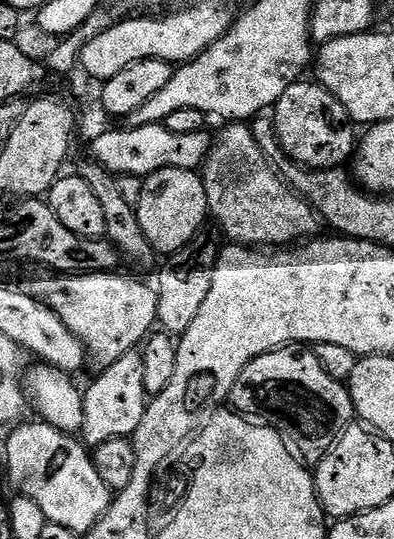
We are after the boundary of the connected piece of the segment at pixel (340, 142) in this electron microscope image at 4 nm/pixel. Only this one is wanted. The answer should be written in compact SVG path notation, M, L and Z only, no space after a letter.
M317 81L306 82L288 85L288 89L284 89L284 97L280 97L280 101L272 108L278 144L282 152L299 167L312 171L333 171L349 164L355 154L356 124L348 109L336 101L327 87Z

